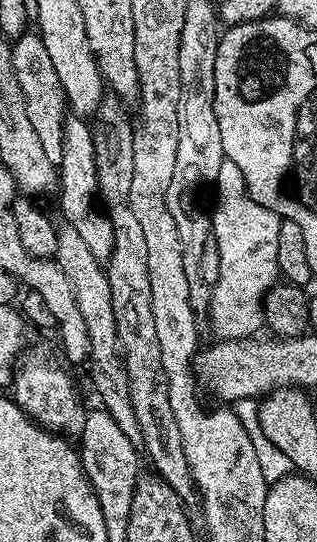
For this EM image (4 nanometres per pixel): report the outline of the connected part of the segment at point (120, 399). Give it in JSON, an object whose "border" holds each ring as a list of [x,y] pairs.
{"border":[[[66,225],[58,228],[57,247],[54,260],[60,269],[69,277],[69,285],[73,289],[73,297],[77,301],[77,309],[81,309],[81,317],[85,320],[85,329],[89,333],[89,368],[91,367],[91,383],[99,394],[102,410],[108,411],[117,421],[121,433],[129,437],[136,449],[144,446],[143,430],[137,421],[137,413],[133,409],[133,397],[129,393],[129,377],[123,364],[123,356],[119,349],[117,337],[117,321],[113,317],[113,297],[109,293],[109,281],[104,266],[89,253],[85,240],[77,233],[77,229]]]}

